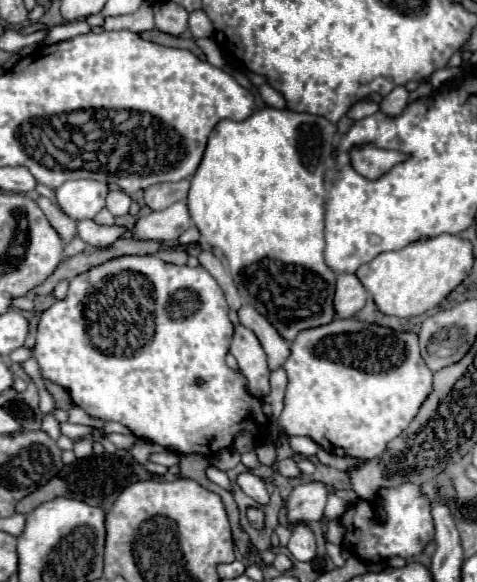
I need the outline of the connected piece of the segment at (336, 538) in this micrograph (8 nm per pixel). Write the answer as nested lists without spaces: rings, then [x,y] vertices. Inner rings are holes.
[[[332,519],[330,525],[328,525],[326,541],[328,541],[328,543],[334,543],[334,545],[340,545],[342,539],[344,539],[344,531],[346,531],[346,529],[340,527],[340,519]]]

